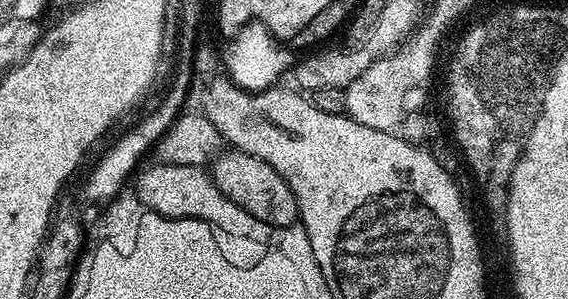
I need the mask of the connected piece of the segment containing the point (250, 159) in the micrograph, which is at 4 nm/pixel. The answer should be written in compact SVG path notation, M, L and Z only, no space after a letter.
M226 148L213 159L208 173L214 179L216 188L220 188L220 192L228 196L232 204L244 208L244 212L256 216L256 220L269 226L294 226L299 221L294 193L288 188L280 172L272 168L272 164L251 154L245 154L242 150Z

